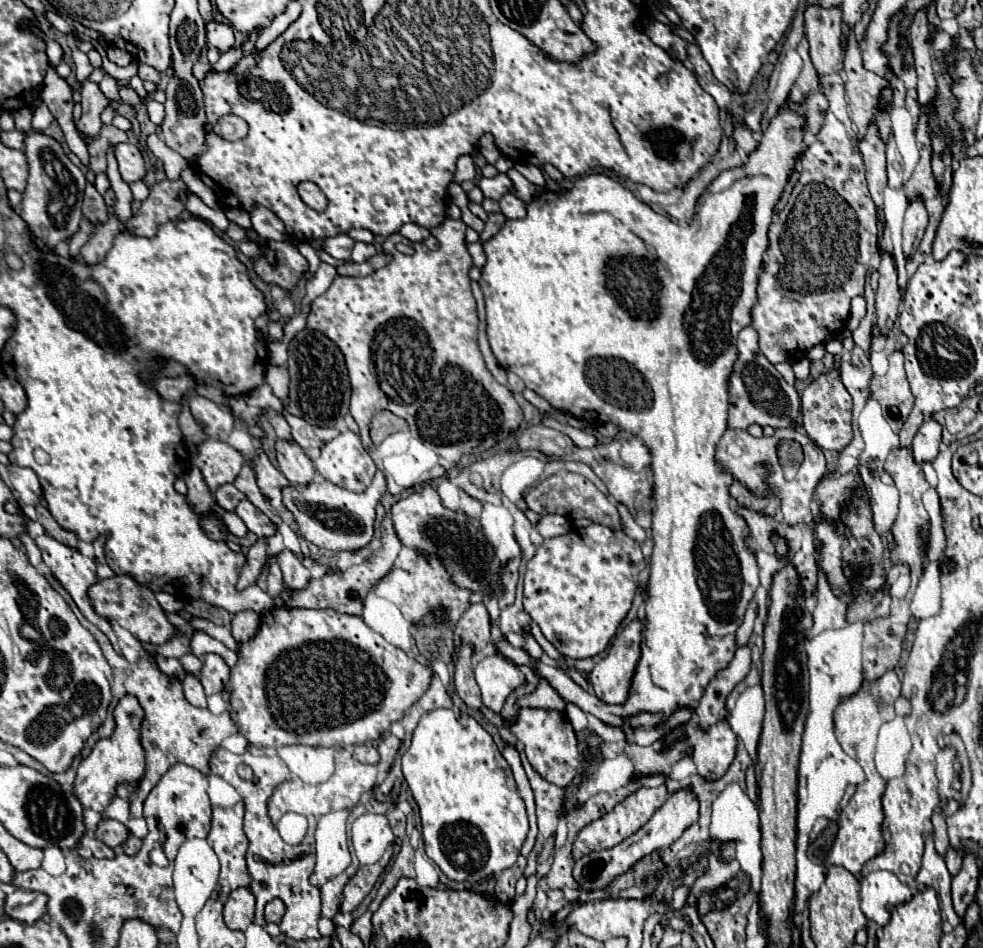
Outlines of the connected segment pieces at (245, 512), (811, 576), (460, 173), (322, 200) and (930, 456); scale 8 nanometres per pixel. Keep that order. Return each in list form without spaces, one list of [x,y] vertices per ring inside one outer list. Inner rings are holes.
[[[249,499],[239,501],[239,505],[237,505],[237,509],[235,509],[235,515],[241,517],[243,523],[247,525],[247,529],[249,529],[251,533],[255,533],[257,537],[259,537],[259,535],[261,535],[261,537],[271,537],[271,535],[275,535],[275,531],[277,531],[277,527],[269,521],[269,517],[263,515],[263,511],[259,511]]]
[[[807,555],[805,561],[801,565],[797,565],[797,571],[799,571],[801,583],[803,583],[805,597],[809,597],[813,587],[817,585],[817,559],[815,559],[815,555]]]
[[[463,155],[457,159],[457,173],[455,173],[455,181],[457,183],[463,183],[467,179],[475,179],[475,165],[471,161],[469,155]]]
[[[305,181],[305,183],[299,183],[297,189],[299,189],[301,199],[303,199],[309,207],[313,207],[315,211],[323,211],[323,209],[327,207],[327,197],[321,193],[321,189],[319,189],[315,183]]]
[[[927,419],[917,435],[913,437],[913,445],[911,445],[911,455],[915,463],[925,463],[925,461],[935,461],[937,453],[941,447],[941,425],[933,419]]]

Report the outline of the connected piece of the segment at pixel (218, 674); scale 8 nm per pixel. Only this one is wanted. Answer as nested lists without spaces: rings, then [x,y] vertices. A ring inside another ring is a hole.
[[[215,653],[205,655],[205,663],[199,673],[199,679],[201,679],[201,685],[207,695],[219,693],[229,681],[229,667],[227,667],[225,659]]]

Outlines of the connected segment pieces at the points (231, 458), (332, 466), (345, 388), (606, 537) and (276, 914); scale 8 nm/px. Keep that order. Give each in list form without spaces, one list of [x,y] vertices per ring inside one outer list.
[[[203,441],[193,453],[191,463],[201,471],[213,495],[221,485],[237,477],[239,469],[243,467],[243,457],[237,449],[223,441]]]
[[[345,431],[323,445],[313,457],[313,465],[321,477],[351,493],[363,493],[377,471],[359,437],[351,431]]]
[[[303,329],[289,343],[289,373],[291,373],[291,391],[287,411],[311,421],[311,425],[319,427],[337,427],[349,411],[351,385],[347,377],[347,369],[343,363],[343,355],[333,341],[325,335]]]
[[[605,525],[573,529],[565,535],[545,539],[537,547],[525,571],[523,607],[561,655],[569,659],[595,657],[607,649],[609,641],[631,609],[631,601],[635,597],[635,579],[641,569],[645,569],[645,559],[639,543],[629,539],[621,529],[607,529]]]
[[[273,899],[265,905],[265,921],[271,921],[271,923],[279,923],[283,919],[283,913],[285,913],[285,907],[279,899]]]

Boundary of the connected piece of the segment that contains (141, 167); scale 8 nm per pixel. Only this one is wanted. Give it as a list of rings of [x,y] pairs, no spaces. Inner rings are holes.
[[[119,143],[117,145],[117,163],[119,163],[119,173],[127,185],[135,181],[145,179],[145,163],[141,157],[141,151],[137,145],[131,143]]]

